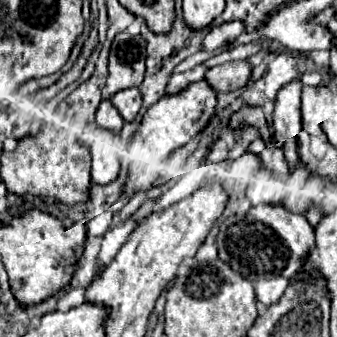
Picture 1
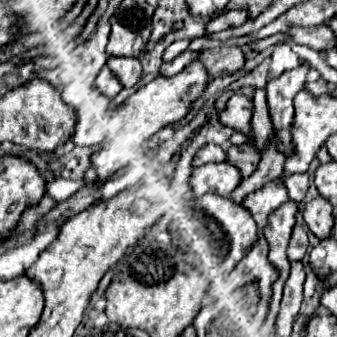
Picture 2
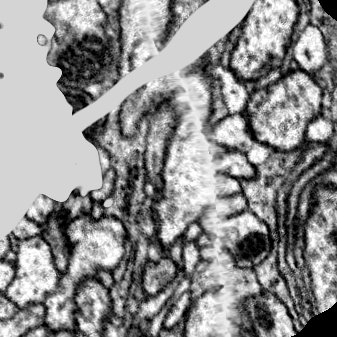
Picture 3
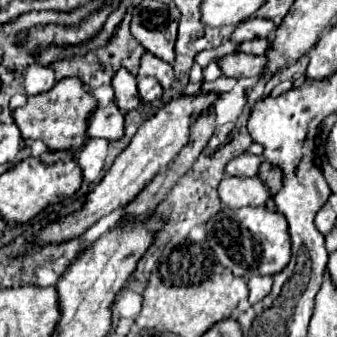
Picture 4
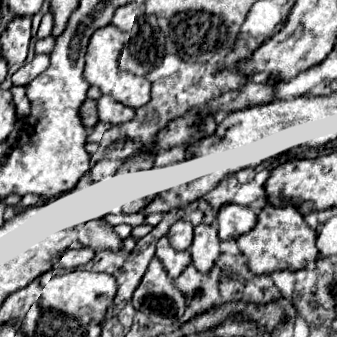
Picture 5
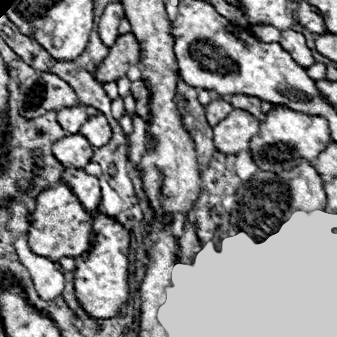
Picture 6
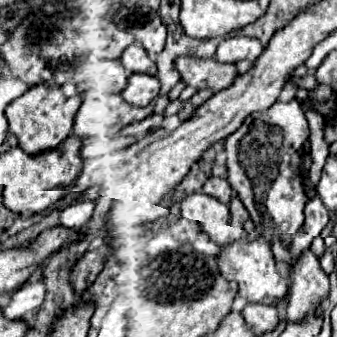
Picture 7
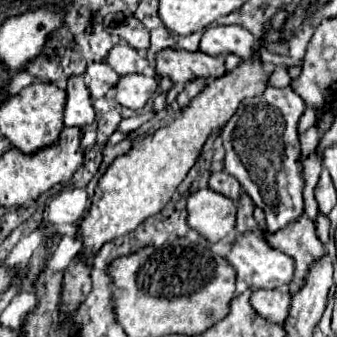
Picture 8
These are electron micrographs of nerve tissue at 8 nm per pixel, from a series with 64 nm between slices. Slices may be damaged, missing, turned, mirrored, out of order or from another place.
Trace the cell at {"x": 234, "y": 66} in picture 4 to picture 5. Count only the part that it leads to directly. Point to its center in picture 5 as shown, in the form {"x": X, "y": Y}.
{"x": 97, "y": 234}

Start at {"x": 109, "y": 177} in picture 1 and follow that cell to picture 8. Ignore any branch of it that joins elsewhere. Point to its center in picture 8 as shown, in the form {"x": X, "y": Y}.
{"x": 79, "y": 111}

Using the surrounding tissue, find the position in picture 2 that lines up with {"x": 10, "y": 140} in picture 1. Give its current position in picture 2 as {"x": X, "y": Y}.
{"x": 0, "y": 93}

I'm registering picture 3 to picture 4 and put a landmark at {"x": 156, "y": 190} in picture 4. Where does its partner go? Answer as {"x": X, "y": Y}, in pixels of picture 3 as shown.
{"x": 163, "y": 117}

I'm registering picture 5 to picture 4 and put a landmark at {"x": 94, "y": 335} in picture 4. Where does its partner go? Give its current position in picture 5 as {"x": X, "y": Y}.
{"x": 307, "y": 0}

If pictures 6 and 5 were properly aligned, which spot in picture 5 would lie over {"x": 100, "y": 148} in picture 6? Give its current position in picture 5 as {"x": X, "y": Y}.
{"x": 194, "y": 226}

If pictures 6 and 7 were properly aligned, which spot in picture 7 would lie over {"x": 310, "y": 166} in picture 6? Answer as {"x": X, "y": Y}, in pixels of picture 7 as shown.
{"x": 234, "y": 297}

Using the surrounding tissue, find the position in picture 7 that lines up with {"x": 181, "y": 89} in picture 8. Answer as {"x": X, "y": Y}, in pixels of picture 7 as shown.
{"x": 188, "y": 92}

